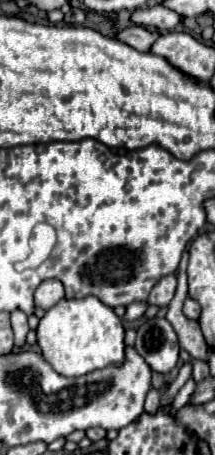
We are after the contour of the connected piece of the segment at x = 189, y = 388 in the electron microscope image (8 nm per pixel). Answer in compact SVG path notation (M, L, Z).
M191 377L186 384L180 389L178 394L174 397L171 408L171 415L175 415L175 413L186 405L190 399L191 394L194 392L196 388L196 382Z

